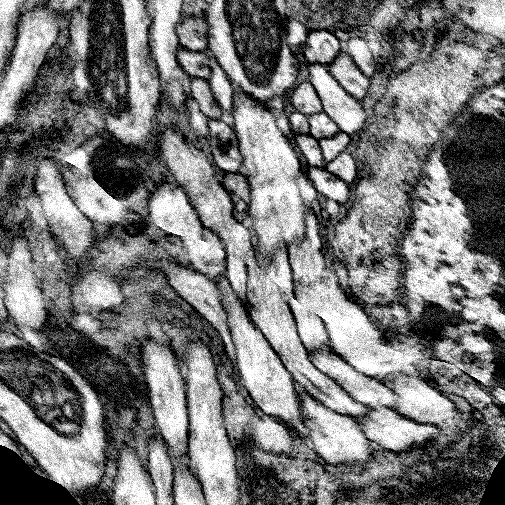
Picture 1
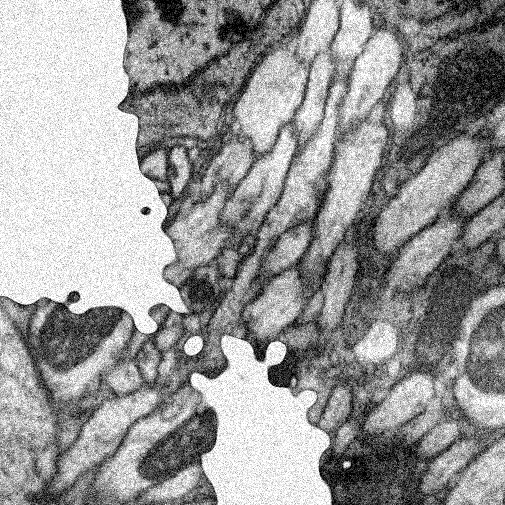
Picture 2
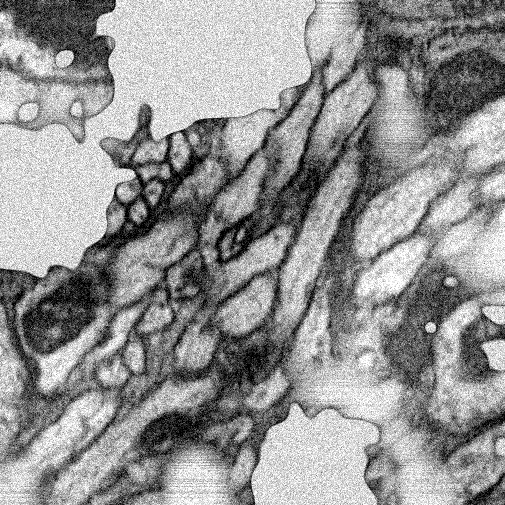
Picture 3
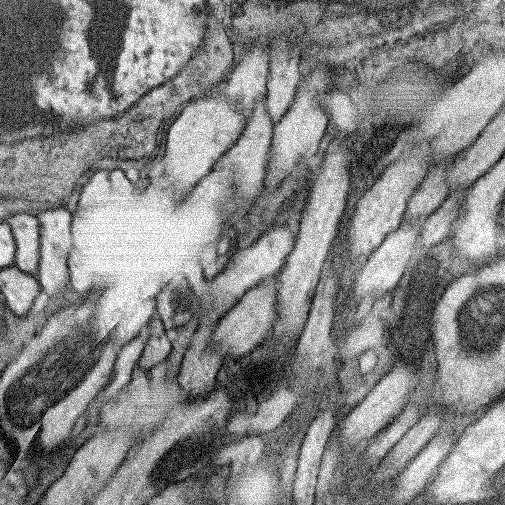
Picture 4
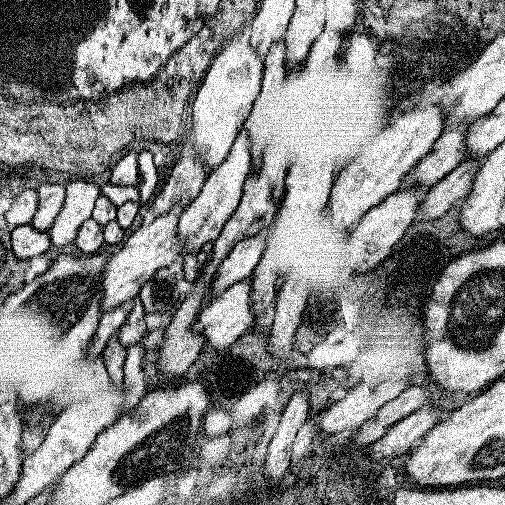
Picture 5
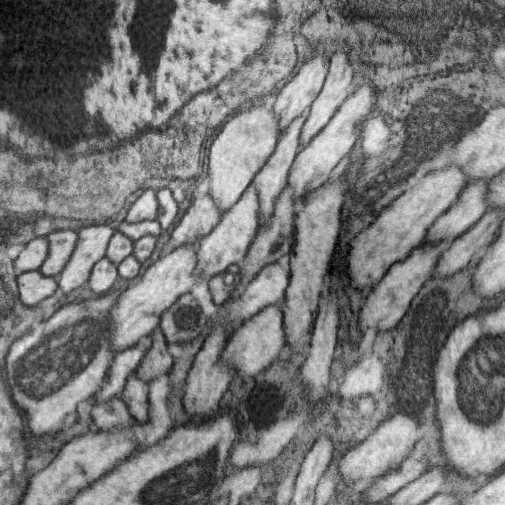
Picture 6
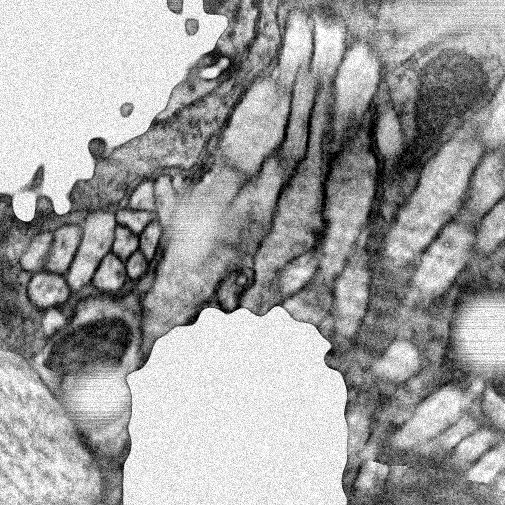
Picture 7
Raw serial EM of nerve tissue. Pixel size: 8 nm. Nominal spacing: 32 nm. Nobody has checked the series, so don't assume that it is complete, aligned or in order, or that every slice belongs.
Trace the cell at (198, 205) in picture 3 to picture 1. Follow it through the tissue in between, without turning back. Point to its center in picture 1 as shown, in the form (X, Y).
(305, 259)

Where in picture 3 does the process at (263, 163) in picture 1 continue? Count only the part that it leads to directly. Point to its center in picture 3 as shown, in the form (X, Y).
(138, 265)

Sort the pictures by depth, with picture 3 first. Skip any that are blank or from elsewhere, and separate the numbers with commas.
3, 4, 6, 5, 2, 7, 1

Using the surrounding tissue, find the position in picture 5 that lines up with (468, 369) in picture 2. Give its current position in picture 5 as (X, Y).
(447, 333)

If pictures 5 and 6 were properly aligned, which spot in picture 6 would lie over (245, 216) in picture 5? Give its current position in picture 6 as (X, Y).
(265, 245)

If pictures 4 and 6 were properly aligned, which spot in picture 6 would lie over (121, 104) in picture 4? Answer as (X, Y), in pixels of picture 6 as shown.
(165, 112)

